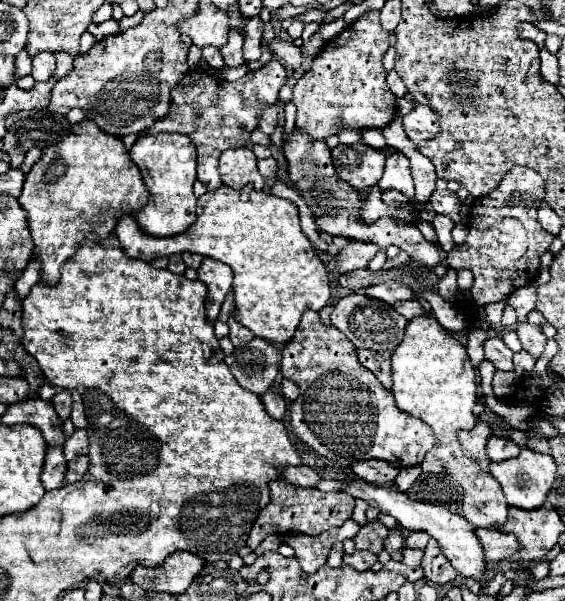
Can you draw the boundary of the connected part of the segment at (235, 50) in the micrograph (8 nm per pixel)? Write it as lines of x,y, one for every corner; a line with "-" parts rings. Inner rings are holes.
231,31
227,45
223,45
219,51
221,51
227,67
245,65
245,59
243,59
243,37
239,33

